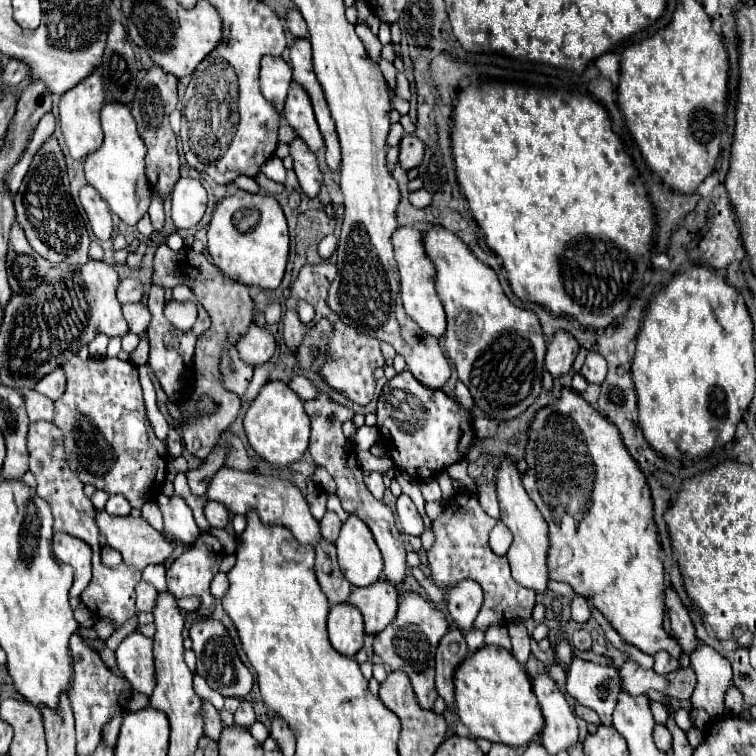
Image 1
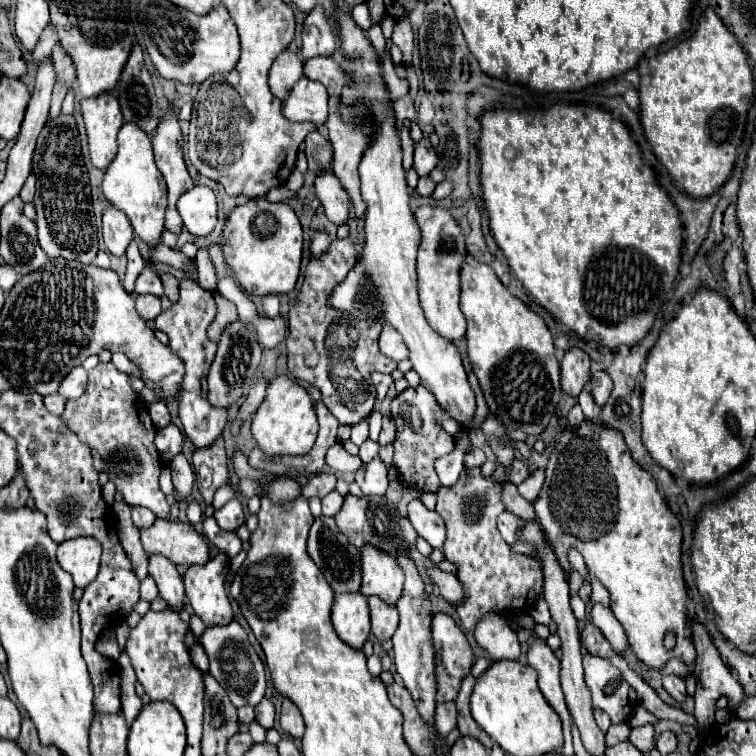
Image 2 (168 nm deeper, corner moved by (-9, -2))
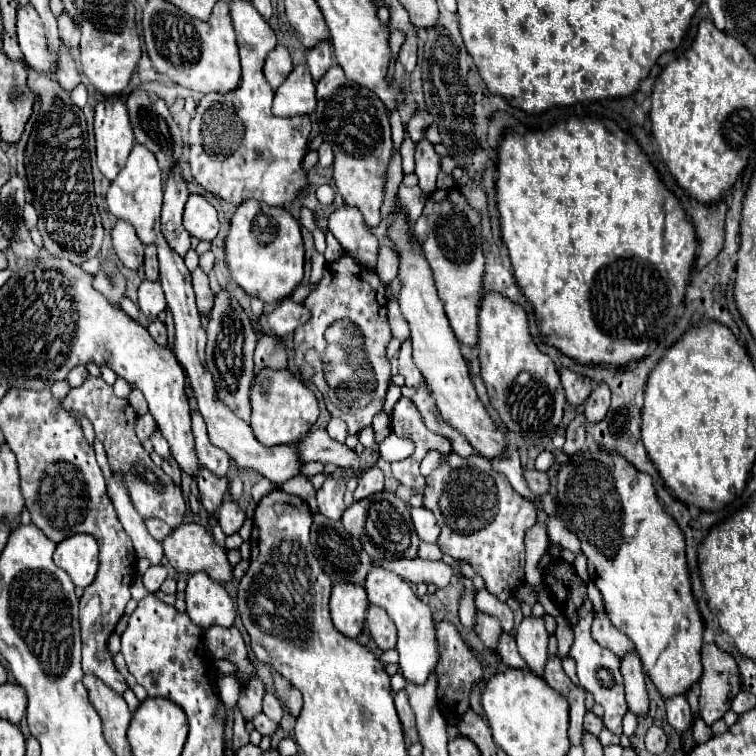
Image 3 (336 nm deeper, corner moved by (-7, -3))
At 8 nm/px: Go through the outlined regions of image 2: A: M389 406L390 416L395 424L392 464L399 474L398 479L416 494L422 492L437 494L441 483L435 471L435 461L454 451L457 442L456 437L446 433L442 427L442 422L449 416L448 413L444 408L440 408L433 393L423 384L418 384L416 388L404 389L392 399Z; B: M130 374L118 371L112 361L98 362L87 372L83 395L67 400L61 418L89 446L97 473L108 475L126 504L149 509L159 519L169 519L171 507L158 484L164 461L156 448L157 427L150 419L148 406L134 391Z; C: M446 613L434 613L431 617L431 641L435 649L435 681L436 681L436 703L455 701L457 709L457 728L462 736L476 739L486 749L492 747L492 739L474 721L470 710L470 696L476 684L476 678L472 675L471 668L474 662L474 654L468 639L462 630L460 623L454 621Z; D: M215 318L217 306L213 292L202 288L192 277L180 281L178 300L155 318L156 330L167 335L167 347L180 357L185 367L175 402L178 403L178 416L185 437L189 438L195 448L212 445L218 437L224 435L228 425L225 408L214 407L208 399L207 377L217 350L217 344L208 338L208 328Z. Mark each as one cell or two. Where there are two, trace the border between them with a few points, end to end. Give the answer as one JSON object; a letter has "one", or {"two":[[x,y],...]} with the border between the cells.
{"A":"one","B":"one","C":{"two":[[470,672],[459,683],[455,700]]},"D":"one"}

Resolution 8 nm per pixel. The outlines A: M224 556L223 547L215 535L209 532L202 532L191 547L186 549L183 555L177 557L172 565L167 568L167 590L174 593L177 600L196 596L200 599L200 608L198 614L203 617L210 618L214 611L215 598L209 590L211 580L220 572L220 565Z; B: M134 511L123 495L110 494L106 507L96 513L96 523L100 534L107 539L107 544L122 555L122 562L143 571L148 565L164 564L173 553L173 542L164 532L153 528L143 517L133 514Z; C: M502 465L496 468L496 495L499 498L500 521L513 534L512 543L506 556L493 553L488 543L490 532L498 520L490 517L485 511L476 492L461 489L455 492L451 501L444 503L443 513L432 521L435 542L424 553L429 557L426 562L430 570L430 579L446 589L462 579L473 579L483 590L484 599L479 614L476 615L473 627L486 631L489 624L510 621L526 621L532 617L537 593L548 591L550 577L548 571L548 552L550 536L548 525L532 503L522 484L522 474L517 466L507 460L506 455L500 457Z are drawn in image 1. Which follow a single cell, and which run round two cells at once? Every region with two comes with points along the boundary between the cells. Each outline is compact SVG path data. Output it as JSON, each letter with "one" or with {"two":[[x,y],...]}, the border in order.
{"A":"one","B":{"two":[[104,509],[111,515],[125,516],[130,513],[132,514]]},"C":{"two":[[506,556],[510,575],[517,582],[530,588],[536,594]]}}

